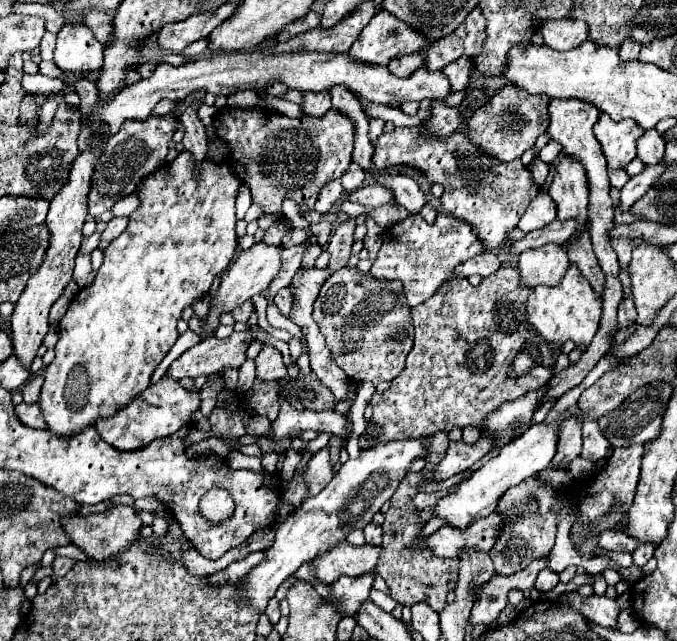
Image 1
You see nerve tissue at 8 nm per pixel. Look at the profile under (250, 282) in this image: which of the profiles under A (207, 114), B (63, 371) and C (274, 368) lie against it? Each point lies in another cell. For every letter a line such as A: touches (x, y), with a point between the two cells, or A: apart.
A: apart
B: touches (230, 262)
C: apart

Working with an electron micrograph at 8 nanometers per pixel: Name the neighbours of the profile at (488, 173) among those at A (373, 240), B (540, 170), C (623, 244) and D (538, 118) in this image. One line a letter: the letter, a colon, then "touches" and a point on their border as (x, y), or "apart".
A: apart
B: touches (531, 177)
C: apart
D: touches (484, 152)

